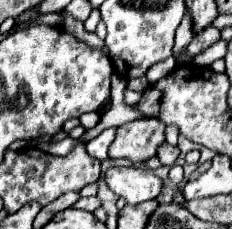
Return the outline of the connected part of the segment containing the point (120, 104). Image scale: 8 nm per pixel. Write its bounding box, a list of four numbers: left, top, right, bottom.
[82,70,144,143]

